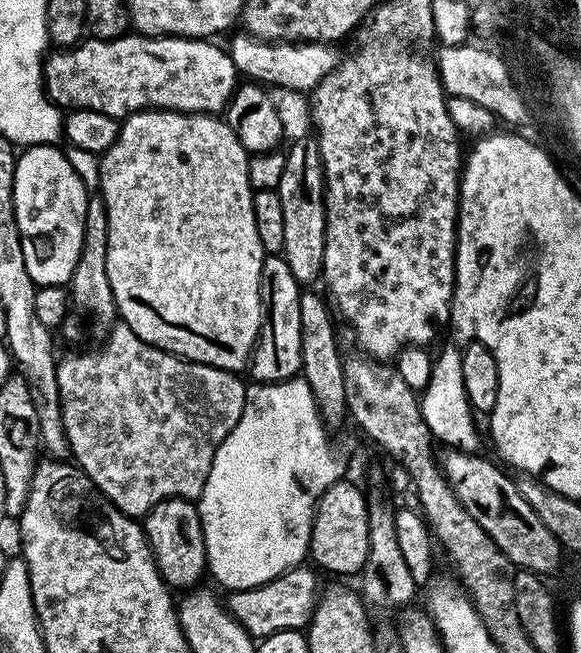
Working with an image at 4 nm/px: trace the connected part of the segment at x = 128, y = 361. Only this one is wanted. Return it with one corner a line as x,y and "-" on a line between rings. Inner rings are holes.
123,322
116,323
112,327
112,332
99,346
92,346
89,352
84,350
72,350
69,356
61,355
56,365
58,374
58,390
62,400
62,422
66,430
70,456
73,461
83,470
85,476
92,480
92,487
97,493
105,496
107,503
111,507
117,508
125,516
133,518
143,518
148,515
148,511
158,502
163,500
191,500
199,501
202,490
206,486
206,478
210,474
210,466
214,462
214,454
218,446
238,426
242,418
244,403
248,400
248,388
240,381
241,377
235,372
227,372
214,366
199,364
193,360
183,360
181,356
175,356
173,352
167,352
161,348
155,348
153,344
148,344
130,326

